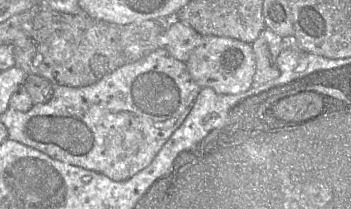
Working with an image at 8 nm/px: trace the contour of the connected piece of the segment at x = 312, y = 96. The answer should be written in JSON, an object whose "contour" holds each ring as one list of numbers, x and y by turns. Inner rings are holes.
{"contour":[[300,91,280,99,274,104,273,115,287,123,304,123,322,112,324,94]]}

